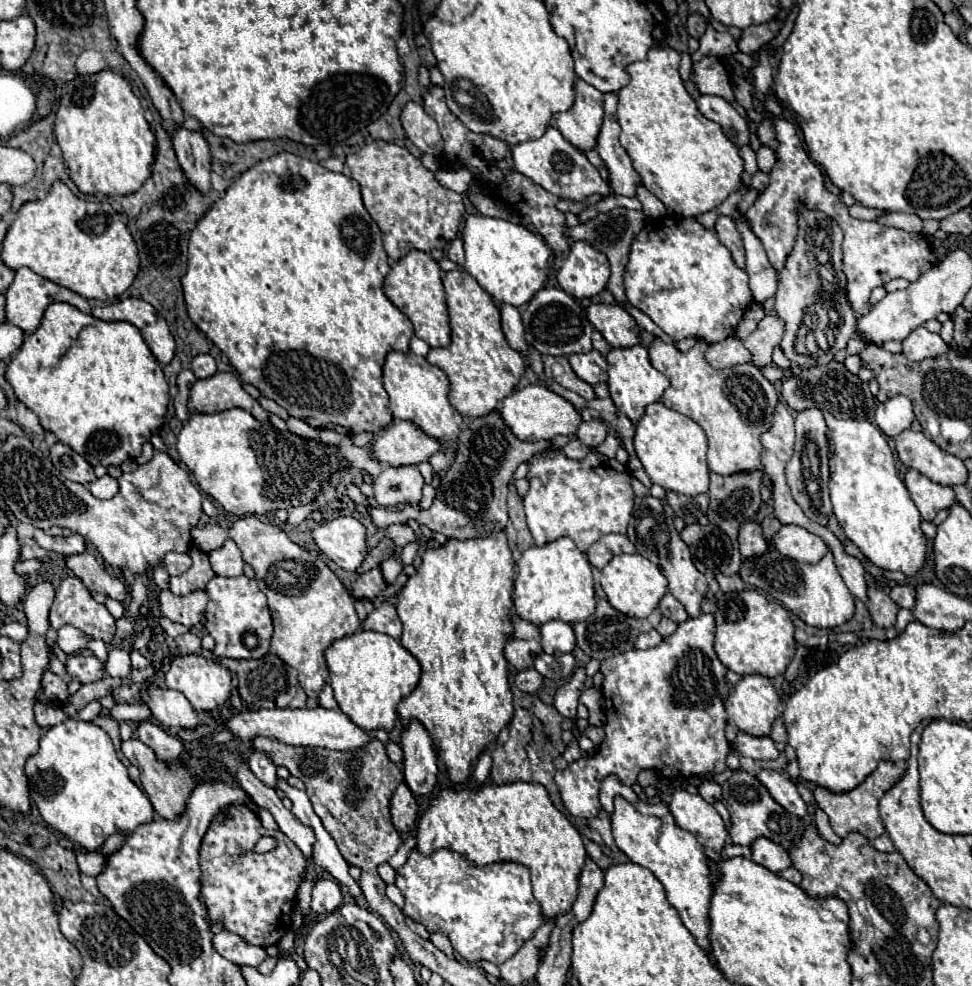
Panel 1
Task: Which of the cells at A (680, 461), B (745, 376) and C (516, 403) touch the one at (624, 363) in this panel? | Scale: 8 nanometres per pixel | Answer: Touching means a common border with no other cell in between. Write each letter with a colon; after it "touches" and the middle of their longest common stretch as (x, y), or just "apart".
A: touches (645, 409)
B: touches (659, 372)
C: apart

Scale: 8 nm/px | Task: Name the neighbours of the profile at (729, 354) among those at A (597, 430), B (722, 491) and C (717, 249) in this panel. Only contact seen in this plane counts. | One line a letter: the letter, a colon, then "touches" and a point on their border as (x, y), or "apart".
A: apart
B: apart
C: touches (721, 340)

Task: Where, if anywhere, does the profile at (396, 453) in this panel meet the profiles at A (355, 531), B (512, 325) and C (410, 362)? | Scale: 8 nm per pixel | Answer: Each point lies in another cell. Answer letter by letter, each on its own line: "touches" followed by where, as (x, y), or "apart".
A: apart
B: apart
C: touches (421, 429)

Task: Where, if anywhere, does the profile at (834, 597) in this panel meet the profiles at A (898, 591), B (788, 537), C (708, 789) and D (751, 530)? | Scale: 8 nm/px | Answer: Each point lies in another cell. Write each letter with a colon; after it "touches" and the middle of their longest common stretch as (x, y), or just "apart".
A: apart
B: touches (798, 560)
C: apart
D: touches (757, 555)

